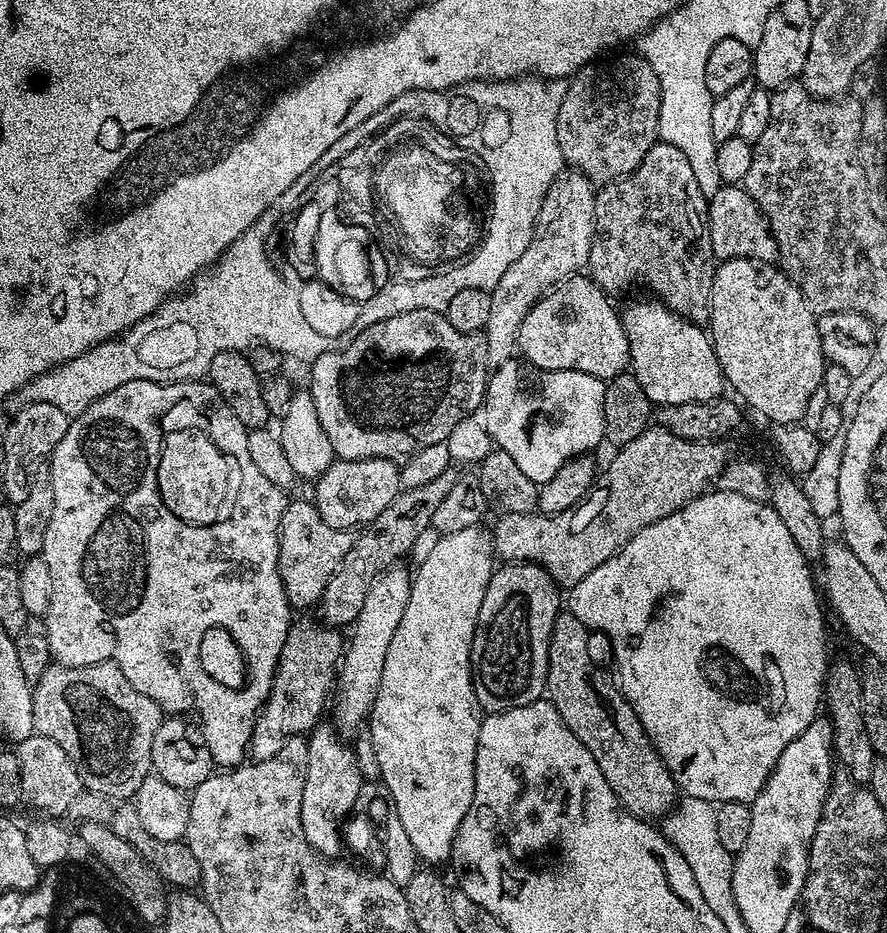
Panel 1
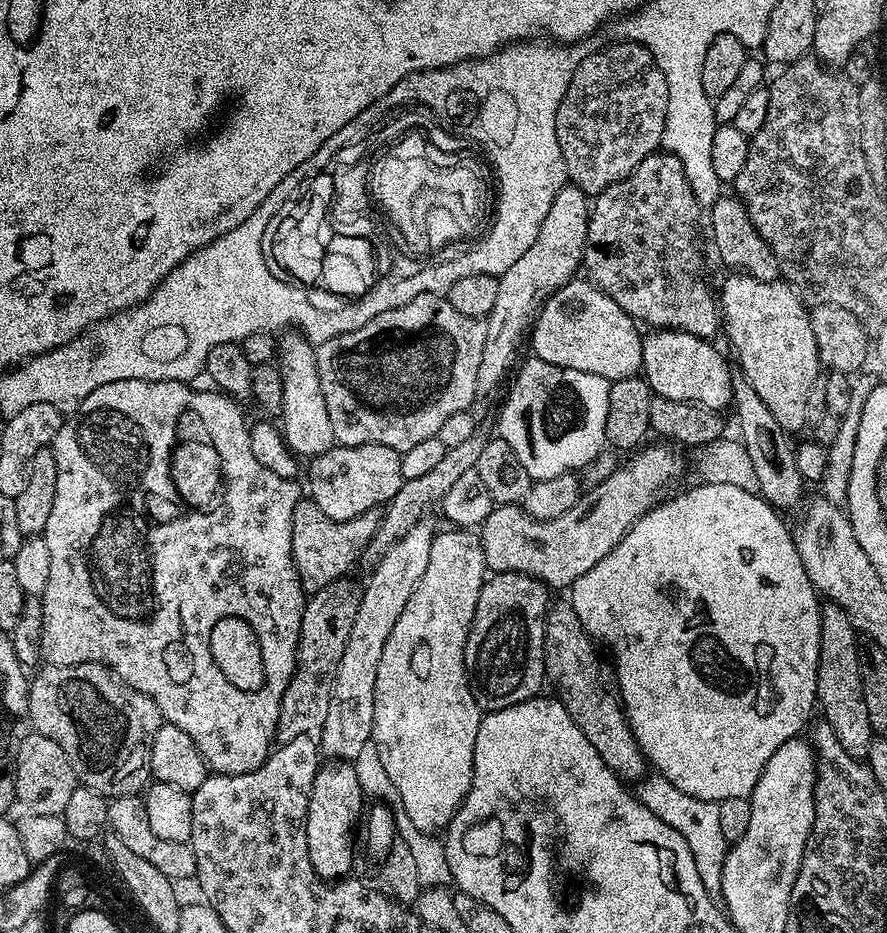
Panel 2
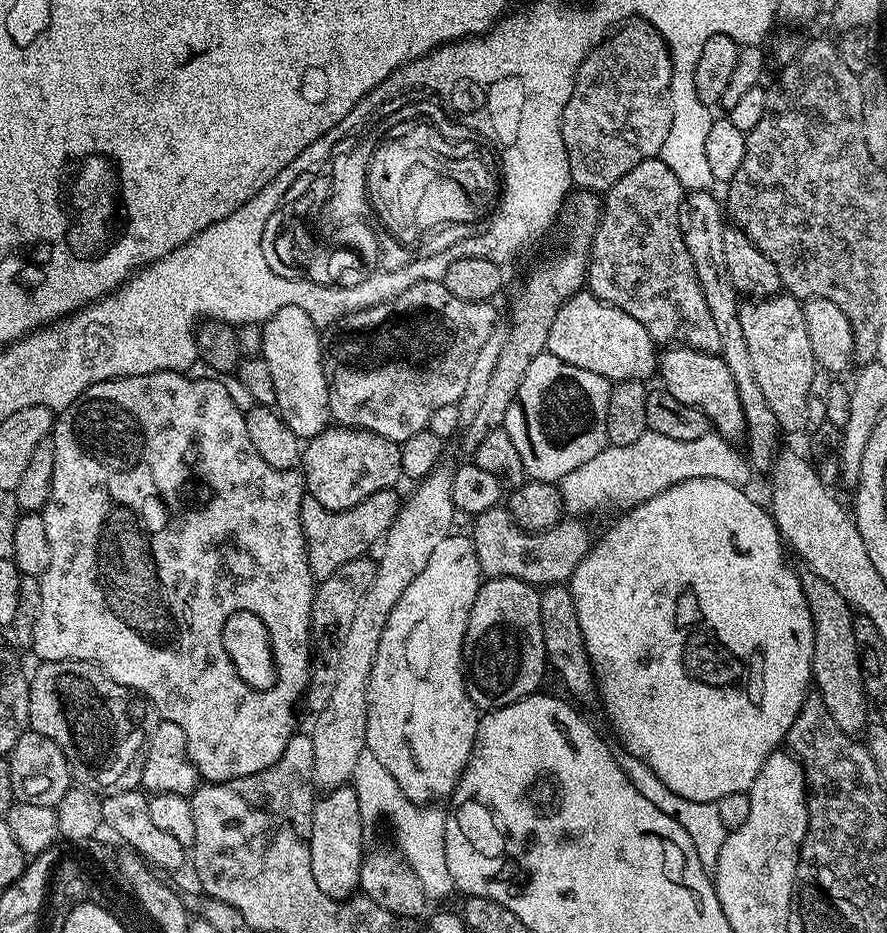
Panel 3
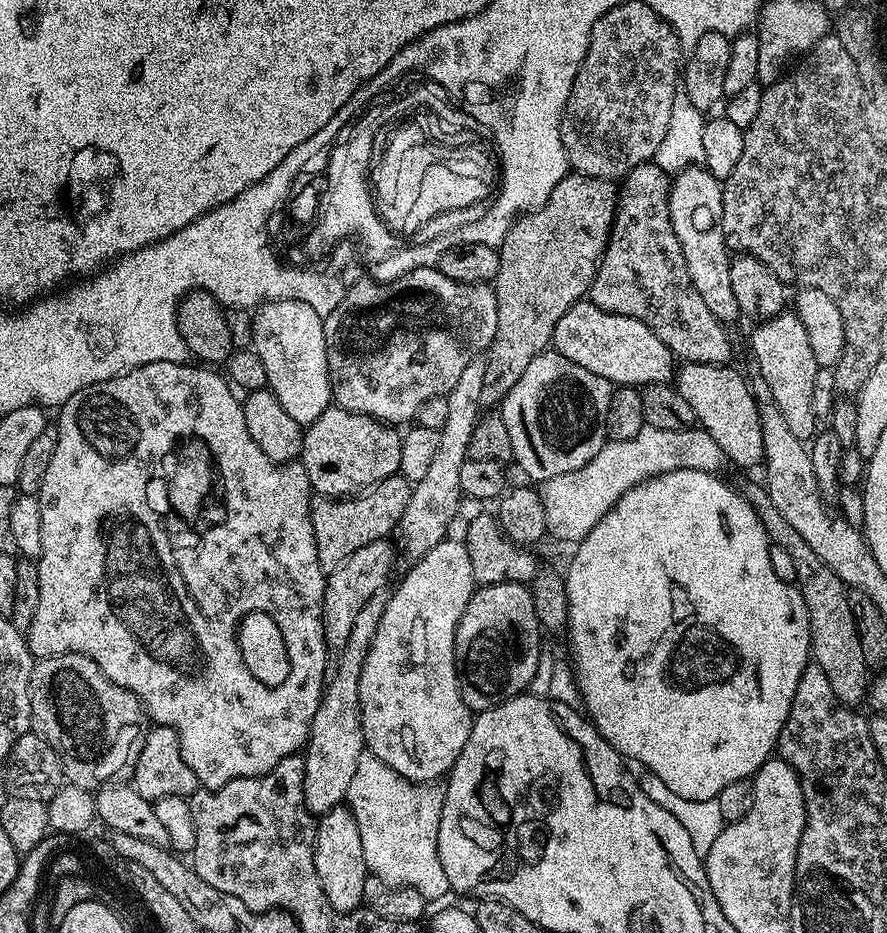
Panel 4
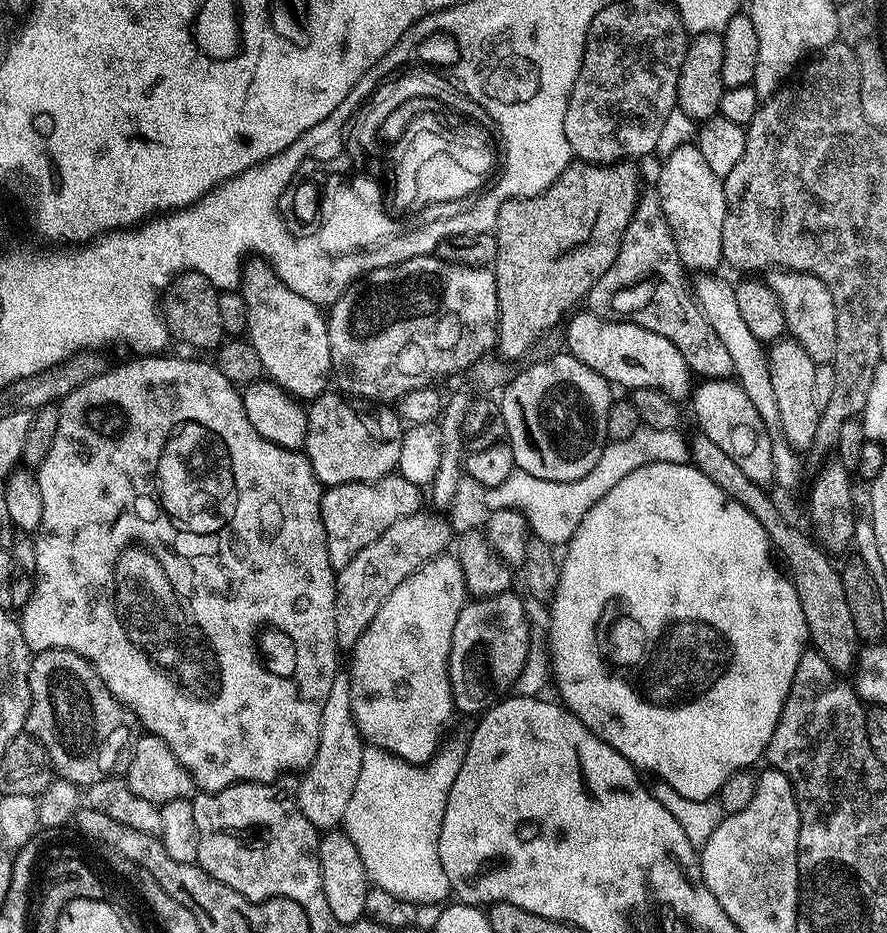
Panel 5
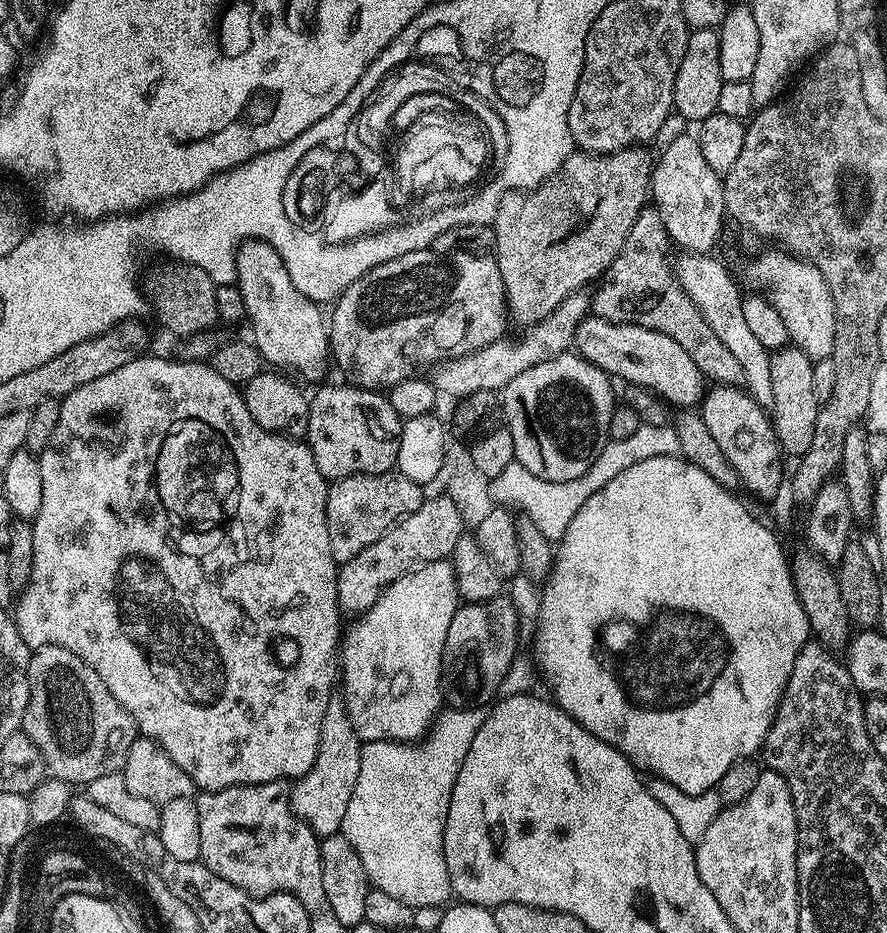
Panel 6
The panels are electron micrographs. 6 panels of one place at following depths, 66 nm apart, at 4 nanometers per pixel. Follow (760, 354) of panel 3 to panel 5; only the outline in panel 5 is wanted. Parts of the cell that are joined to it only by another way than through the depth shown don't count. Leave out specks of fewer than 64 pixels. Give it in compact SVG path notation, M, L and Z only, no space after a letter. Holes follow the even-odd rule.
M781 338L767 349L770 379L778 401L778 415L782 417L782 432L790 446L797 450L812 448L818 434L821 408L814 406L815 362L793 338Z

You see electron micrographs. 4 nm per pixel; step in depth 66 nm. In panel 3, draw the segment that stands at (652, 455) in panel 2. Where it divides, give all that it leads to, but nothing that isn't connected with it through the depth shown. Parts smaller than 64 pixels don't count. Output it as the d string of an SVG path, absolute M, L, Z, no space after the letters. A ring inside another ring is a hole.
M497 506L480 512L472 521L470 535L478 554L478 566L485 577L518 578L533 586L571 581L574 570L594 543L583 519L564 518L544 532L527 532L512 520L507 507Z

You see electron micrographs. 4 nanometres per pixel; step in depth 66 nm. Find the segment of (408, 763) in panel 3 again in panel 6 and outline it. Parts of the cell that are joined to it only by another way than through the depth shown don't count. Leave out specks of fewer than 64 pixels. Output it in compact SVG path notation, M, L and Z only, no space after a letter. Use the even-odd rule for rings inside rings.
M439 560L438 562L430 562L423 564L422 567L416 568L412 572L407 572L402 578L398 578L398 582L394 582L389 588L385 588L383 594L373 604L371 604L367 612L363 613L355 621L356 624L352 629L345 631L342 636L342 647L338 653L338 668L342 673L342 688L344 684L344 693L342 699L348 717L356 732L360 736L361 741L369 740L394 740L397 742L416 742L421 738L427 737L429 728L442 711L440 705L440 672L445 671L444 663L444 647L446 646L446 634L450 634L450 622L454 622L454 614L456 609L460 607L462 601L460 599L460 583L456 580L456 570L452 567L448 560Z

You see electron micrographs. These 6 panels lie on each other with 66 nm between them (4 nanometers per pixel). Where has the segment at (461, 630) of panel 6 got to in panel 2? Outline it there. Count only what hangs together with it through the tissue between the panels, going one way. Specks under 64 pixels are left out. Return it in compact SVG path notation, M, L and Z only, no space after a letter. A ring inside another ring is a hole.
M498 572L485 579L464 647L468 685L484 712L532 699L545 687L544 619L550 603L547 584L521 572Z

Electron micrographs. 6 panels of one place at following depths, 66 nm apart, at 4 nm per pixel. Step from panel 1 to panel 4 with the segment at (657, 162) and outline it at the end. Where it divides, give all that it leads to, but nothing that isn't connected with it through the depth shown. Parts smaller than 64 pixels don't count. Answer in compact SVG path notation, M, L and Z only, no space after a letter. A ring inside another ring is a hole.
M654 162L639 164L623 177L618 188L612 232L608 236L604 255L600 257L600 267L592 280L590 299L596 308L617 312L650 326L650 330L654 330L654 334L658 334L658 338L666 342L677 361L685 364L728 366L733 363L732 344L728 341L729 329L721 324L718 318L714 318L714 314L710 314L706 302L702 302L702 294L698 294L698 290L694 290L694 282L690 282L690 270L686 270L686 258L682 258L682 246L670 222L668 199L671 189L672 180L669 173L663 172Z

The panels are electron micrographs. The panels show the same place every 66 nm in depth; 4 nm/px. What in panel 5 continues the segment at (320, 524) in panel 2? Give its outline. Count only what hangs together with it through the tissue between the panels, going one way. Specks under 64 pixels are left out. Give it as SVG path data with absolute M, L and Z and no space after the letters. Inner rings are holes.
M399 474L384 476L381 480L371 484L339 484L333 488L325 487L320 494L320 513L326 536L326 554L332 569L344 568L346 562L350 562L350 558L354 558L354 554L358 554L358 550L366 550L366 546L370 546L370 542L382 538L382 534L386 534L386 530L390 530L390 526L394 526L394 522L421 511L420 492L422 492L421 485L410 482L405 476Z

